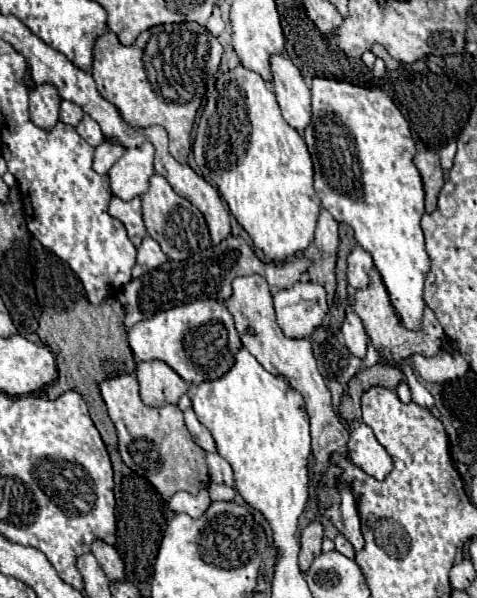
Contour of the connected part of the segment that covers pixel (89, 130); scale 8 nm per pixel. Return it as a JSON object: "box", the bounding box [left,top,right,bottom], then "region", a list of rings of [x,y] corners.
{"box":[76,115,104,147],"region":[[[84,115],[84,119],[76,125],[76,131],[92,147],[96,147],[96,145],[100,145],[104,141],[104,135],[102,135],[98,123],[92,117],[88,117],[88,115]]]}

